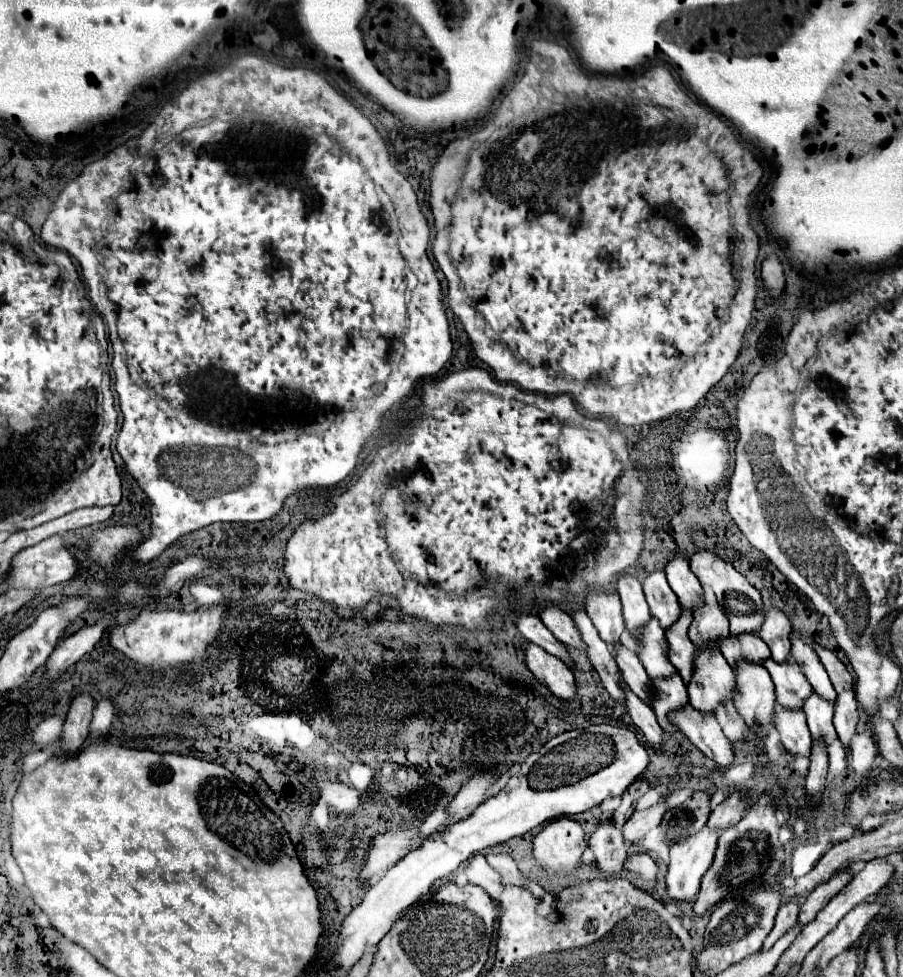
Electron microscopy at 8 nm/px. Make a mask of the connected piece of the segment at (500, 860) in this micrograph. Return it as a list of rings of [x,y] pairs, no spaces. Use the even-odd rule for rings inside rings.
[[[488,853],[486,859],[488,859],[490,867],[494,867],[494,869],[502,875],[502,879],[504,879],[502,883],[530,889],[536,897],[542,897],[542,895],[544,895],[544,889],[542,889],[540,885],[534,885],[534,881],[530,881],[528,877],[524,877],[524,875],[518,871],[514,859],[512,859],[508,853]]]

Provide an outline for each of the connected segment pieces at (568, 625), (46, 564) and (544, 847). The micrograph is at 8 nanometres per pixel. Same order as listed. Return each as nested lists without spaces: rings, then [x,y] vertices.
[[[546,605],[538,611],[538,617],[542,619],[542,623],[552,631],[552,635],[562,641],[564,645],[572,645],[578,647],[580,651],[584,651],[584,643],[580,639],[578,629],[572,623],[572,617],[568,613],[564,613],[562,609],[558,609],[556,605]]]
[[[54,535],[44,539],[38,545],[32,545],[24,551],[20,551],[14,559],[12,559],[12,569],[8,573],[8,581],[6,587],[16,587],[16,589],[42,589],[42,587],[50,587],[50,585],[58,585],[64,583],[68,579],[72,579],[78,571],[78,561],[74,557],[74,553],[70,553],[64,537]]]
[[[558,817],[534,837],[534,855],[550,877],[568,875],[578,867],[586,849],[584,829],[578,821]]]

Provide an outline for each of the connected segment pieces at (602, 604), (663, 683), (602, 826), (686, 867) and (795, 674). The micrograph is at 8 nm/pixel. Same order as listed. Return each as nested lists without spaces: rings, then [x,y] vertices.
[[[596,591],[584,597],[584,607],[594,627],[600,633],[600,639],[612,647],[620,641],[624,631],[624,617],[620,609],[620,597],[616,591]]]
[[[678,673],[652,681],[654,681],[654,697],[650,699],[650,707],[656,713],[660,727],[666,733],[674,733],[674,725],[668,721],[668,713],[688,703],[686,685],[682,677],[678,677]]]
[[[610,821],[598,823],[596,833],[590,837],[590,849],[594,851],[598,867],[604,875],[622,871],[622,861],[628,855],[628,847],[622,839],[622,831],[616,829]]]
[[[704,827],[694,837],[682,837],[682,841],[672,843],[666,875],[670,899],[692,901],[696,897],[700,881],[714,861],[720,833],[720,829]]]
[[[772,657],[762,661],[776,685],[776,701],[786,709],[800,709],[804,699],[810,697],[812,687],[808,685],[802,669],[796,663],[774,663]]]

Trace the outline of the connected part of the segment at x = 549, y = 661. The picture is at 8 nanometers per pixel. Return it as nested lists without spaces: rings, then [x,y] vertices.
[[[534,643],[524,645],[524,657],[526,657],[528,669],[534,673],[534,677],[542,685],[546,685],[552,691],[552,695],[556,695],[558,699],[564,699],[564,701],[576,699],[574,675],[562,659],[554,657],[552,653],[542,651]]]

